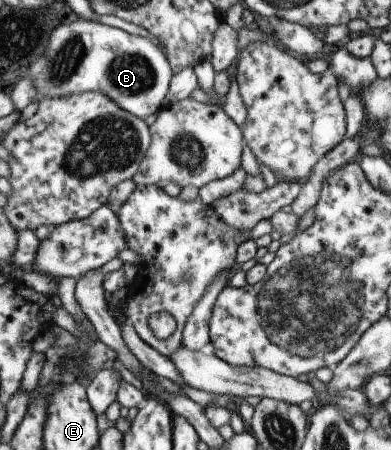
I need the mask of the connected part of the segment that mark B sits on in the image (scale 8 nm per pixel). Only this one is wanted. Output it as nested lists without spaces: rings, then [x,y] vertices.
[[[81,18],[71,24],[59,25],[49,34],[45,52],[27,66],[26,74],[29,78],[33,78],[33,86],[39,98],[59,98],[95,90],[103,92],[107,98],[115,100],[119,108],[143,120],[167,104],[165,96],[172,75],[167,57],[153,41],[143,36],[129,34],[117,27]]]

